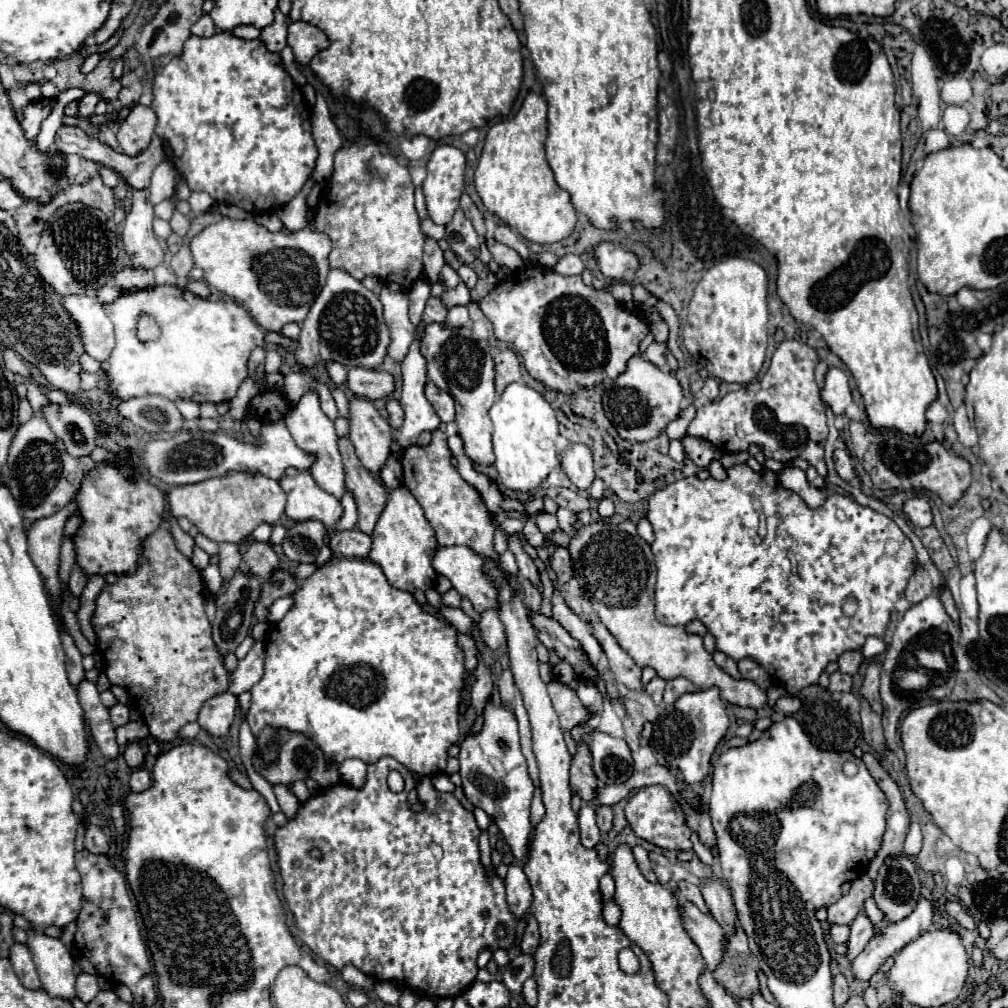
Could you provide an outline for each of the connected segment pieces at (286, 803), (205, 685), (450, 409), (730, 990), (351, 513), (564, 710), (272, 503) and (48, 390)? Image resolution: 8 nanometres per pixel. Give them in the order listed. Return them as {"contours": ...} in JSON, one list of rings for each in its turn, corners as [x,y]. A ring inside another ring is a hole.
{"contours":[[[[274,785],[274,795],[278,799],[278,805],[282,809],[282,813],[286,817],[292,817],[296,813],[296,807],[298,807],[298,799],[294,797],[294,793],[286,787],[286,785]]],[[[162,519],[158,531],[154,531],[144,541],[144,555],[140,559],[134,575],[122,575],[114,585],[106,585],[98,597],[96,615],[92,625],[98,633],[98,651],[104,657],[104,673],[112,685],[120,685],[128,691],[128,695],[136,701],[138,709],[144,715],[148,731],[154,739],[170,743],[178,737],[178,729],[190,721],[196,721],[198,711],[204,701],[210,697],[230,691],[240,695],[242,691],[250,691],[254,683],[260,681],[264,673],[264,643],[256,641],[248,655],[238,661],[238,669],[234,675],[228,675],[220,655],[216,655],[216,647],[212,643],[210,621],[204,613],[206,591],[202,583],[200,571],[184,557],[170,533],[170,521]]],[[[426,385],[426,397],[444,423],[454,421],[454,399],[446,391],[438,389],[436,385]]],[[[736,927],[736,935],[726,937],[724,959],[714,971],[716,983],[720,983],[728,995],[736,1001],[750,999],[758,991],[758,959],[748,949],[746,933]]],[[[346,491],[340,501],[344,507],[344,519],[340,519],[340,523],[334,529],[328,529],[328,535],[334,531],[342,531],[342,529],[354,529],[358,523],[358,509],[356,509],[356,501],[354,501],[352,491]]],[[[552,679],[552,683],[548,685],[548,693],[550,693],[550,699],[554,703],[554,709],[560,717],[560,725],[564,731],[570,731],[574,725],[588,719],[588,711],[582,707],[576,693],[564,687],[558,679]]],[[[228,471],[222,477],[212,477],[194,485],[172,487],[168,493],[168,503],[172,515],[188,517],[200,529],[200,533],[204,533],[212,541],[238,543],[246,535],[250,535],[260,523],[278,523],[286,507],[286,493],[282,491],[278,481],[260,473]]],[[[38,385],[40,389],[42,389],[42,393],[48,397],[48,401],[52,401],[52,403],[58,403],[58,405],[78,405],[76,401],[72,401],[64,391],[60,391],[60,389],[54,389],[54,387],[46,387],[46,385]]]]}

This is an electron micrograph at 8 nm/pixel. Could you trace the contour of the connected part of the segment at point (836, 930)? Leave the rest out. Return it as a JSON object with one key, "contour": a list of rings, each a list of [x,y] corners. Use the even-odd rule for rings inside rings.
{"contour":[[[832,925],[830,927],[830,937],[834,943],[846,943],[850,935],[850,927],[848,925]]]}

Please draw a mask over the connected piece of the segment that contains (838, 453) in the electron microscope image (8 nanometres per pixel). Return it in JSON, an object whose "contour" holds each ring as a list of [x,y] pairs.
{"contour":[[[836,449],[834,451],[834,463],[836,463],[836,471],[844,481],[850,481],[854,477],[854,463],[852,457],[844,451],[844,449]]]}

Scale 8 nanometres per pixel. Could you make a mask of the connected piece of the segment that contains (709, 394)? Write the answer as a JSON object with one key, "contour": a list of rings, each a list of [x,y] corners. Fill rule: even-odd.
{"contour":[[[708,377],[708,379],[704,381],[702,393],[704,393],[704,397],[706,397],[708,401],[714,401],[714,399],[718,397],[718,379],[714,379],[714,377]]]}

